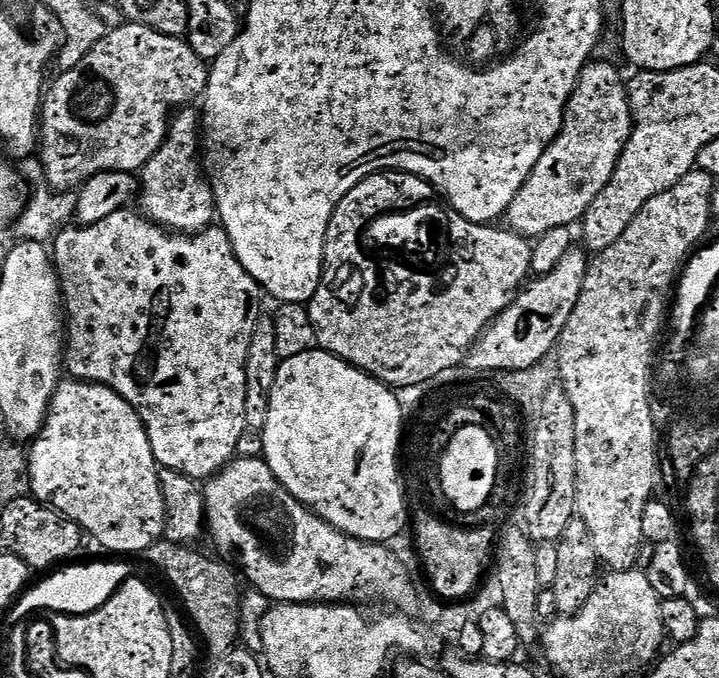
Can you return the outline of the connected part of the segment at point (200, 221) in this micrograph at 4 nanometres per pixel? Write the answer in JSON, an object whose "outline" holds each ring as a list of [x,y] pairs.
{"outline":[[[192,106],[179,109],[171,117],[168,137],[138,176],[138,204],[143,215],[153,224],[181,234],[202,232],[213,227],[217,219],[216,199],[202,163],[202,116],[194,109]]]}

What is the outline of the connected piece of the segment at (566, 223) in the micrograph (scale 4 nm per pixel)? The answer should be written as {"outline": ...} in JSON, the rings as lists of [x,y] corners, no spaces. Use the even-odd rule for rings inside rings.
{"outline":[[[589,62],[582,70],[582,74],[578,78],[576,88],[572,92],[572,97],[568,99],[568,105],[564,111],[564,121],[562,122],[562,130],[554,138],[554,142],[542,154],[542,158],[538,158],[538,166],[534,166],[532,173],[526,178],[526,182],[522,186],[522,190],[518,190],[518,194],[514,198],[514,202],[510,202],[506,213],[506,224],[511,231],[519,232],[525,238],[539,238],[546,234],[548,230],[554,230],[555,227],[569,227],[583,221],[586,210],[590,210],[590,202],[594,202],[594,198],[598,198],[598,194],[602,194],[602,190],[606,186],[606,182],[610,182],[610,178],[614,174],[614,170],[618,166],[618,158],[622,154],[622,150],[626,146],[626,142],[632,133],[632,111],[628,105],[628,89],[626,87],[625,77],[620,77],[620,72],[612,64],[596,64],[597,62]]]}

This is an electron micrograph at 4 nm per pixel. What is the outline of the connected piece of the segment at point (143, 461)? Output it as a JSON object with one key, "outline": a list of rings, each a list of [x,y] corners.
{"outline":[[[75,378],[61,379],[56,385],[56,393],[52,396],[52,401],[48,403],[48,416],[44,420],[44,425],[40,432],[31,441],[27,449],[27,473],[28,482],[31,488],[31,495],[39,500],[41,504],[47,504],[56,512],[61,512],[69,520],[73,520],[78,527],[85,533],[88,532],[104,548],[109,548],[109,553],[124,554],[120,552],[140,552],[147,553],[151,544],[156,543],[164,534],[164,499],[160,489],[160,468],[154,458],[154,450],[150,450],[150,438],[144,429],[142,418],[118,395],[113,388],[108,388],[104,384],[90,384],[86,380],[77,380]]]}

